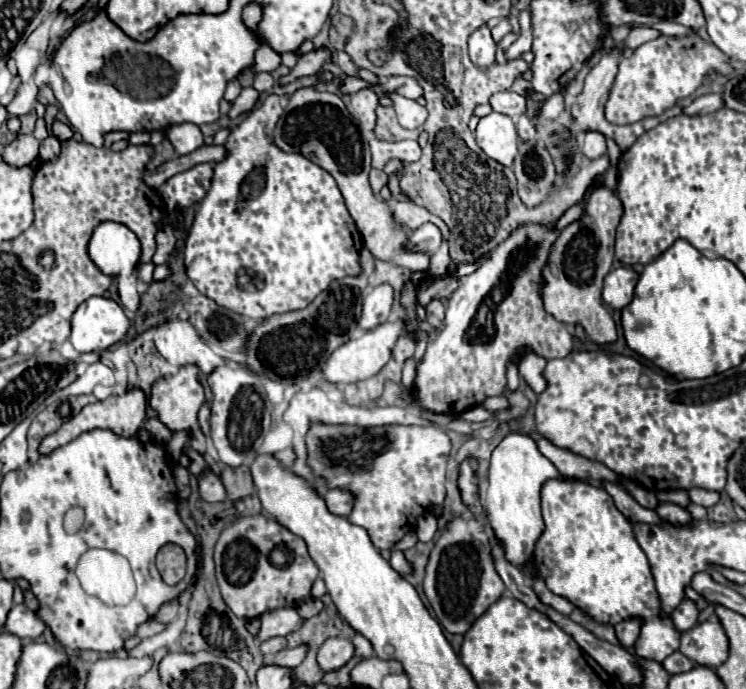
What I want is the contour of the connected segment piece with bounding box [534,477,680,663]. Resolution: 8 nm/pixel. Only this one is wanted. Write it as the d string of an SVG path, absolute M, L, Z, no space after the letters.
M558 477L558 479L550 479L550 481L544 483L544 487L542 487L542 515L544 515L546 527L544 527L544 533L540 535L540 539L536 541L536 547L534 547L534 563L536 563L538 575L544 579L546 587L548 587L552 593L556 593L556 595L568 599L574 607L582 609L590 619L596 619L598 623L606 623L614 626L621 621L626 621L626 619L632 619L632 617L640 619L640 637L638 637L638 641L636 641L636 655L640 655L640 657L644 657L644 659L654 659L654 661L658 661L658 663L662 663L670 653L678 651L678 647L680 647L680 631L676 631L676 627L674 627L674 623L672 623L672 617L662 617L662 605L660 605L658 591L656 591L656 587L654 587L654 577L652 577L652 573L650 573L650 563L648 563L648 559L646 559L642 547L640 547L638 541L636 541L636 535L634 535L634 529L632 529L632 521L626 519L626 517L616 509L614 499L612 499L602 487L594 487L594 485L584 483L584 481L578 481L578 479L560 479L560 477Z

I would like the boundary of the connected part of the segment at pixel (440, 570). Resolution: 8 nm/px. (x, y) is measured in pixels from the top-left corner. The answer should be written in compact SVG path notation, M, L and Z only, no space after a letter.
M474 515L464 521L456 517L434 543L424 577L424 595L430 601L438 623L452 635L464 635L484 611L504 593L504 583L490 557L490 537L484 523Z

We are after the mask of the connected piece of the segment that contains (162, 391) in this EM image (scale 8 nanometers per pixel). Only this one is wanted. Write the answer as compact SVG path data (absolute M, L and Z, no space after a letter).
M186 365L180 367L176 375L158 379L152 385L148 403L172 433L194 427L198 423L196 413L204 403L204 387L198 381L198 369Z

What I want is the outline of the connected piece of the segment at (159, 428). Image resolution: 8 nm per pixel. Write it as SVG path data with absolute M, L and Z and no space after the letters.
M148 419L144 423L144 429L152 435L154 443L160 443L160 445L166 445L170 439L172 439L172 433L158 421L158 419Z

